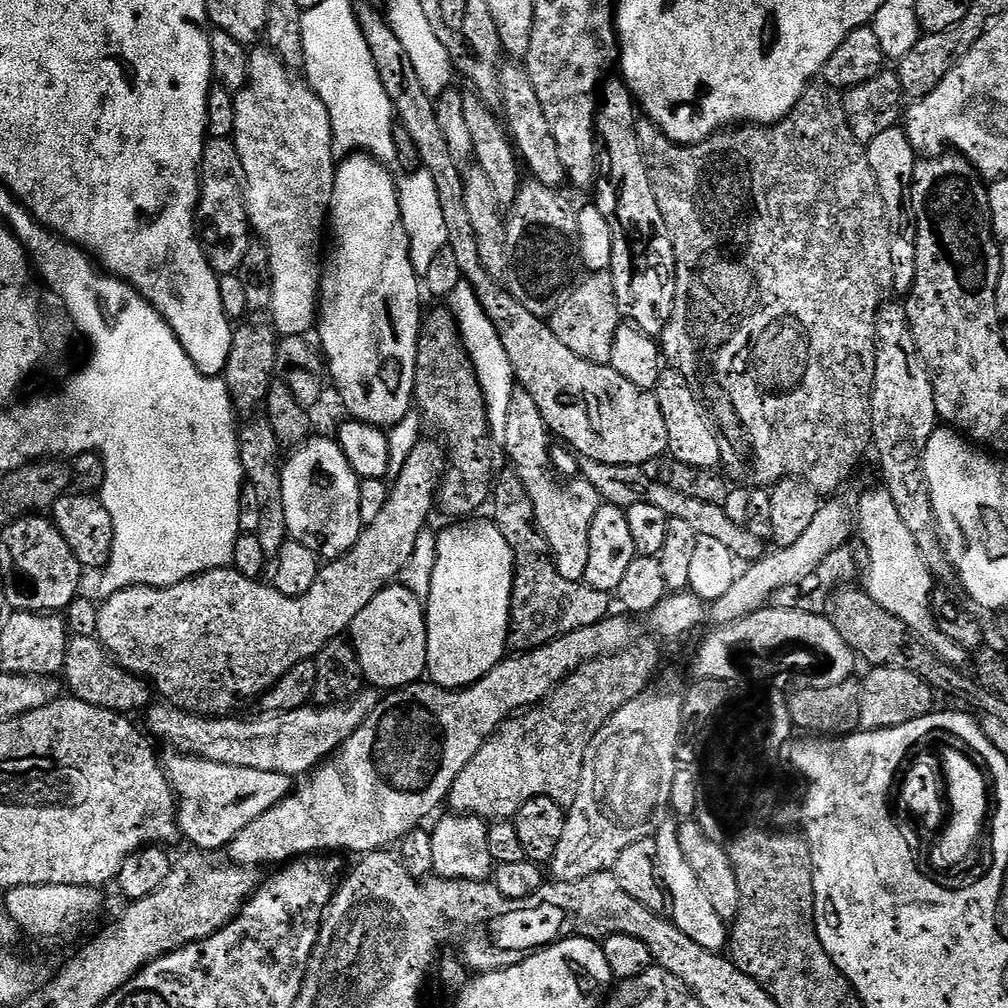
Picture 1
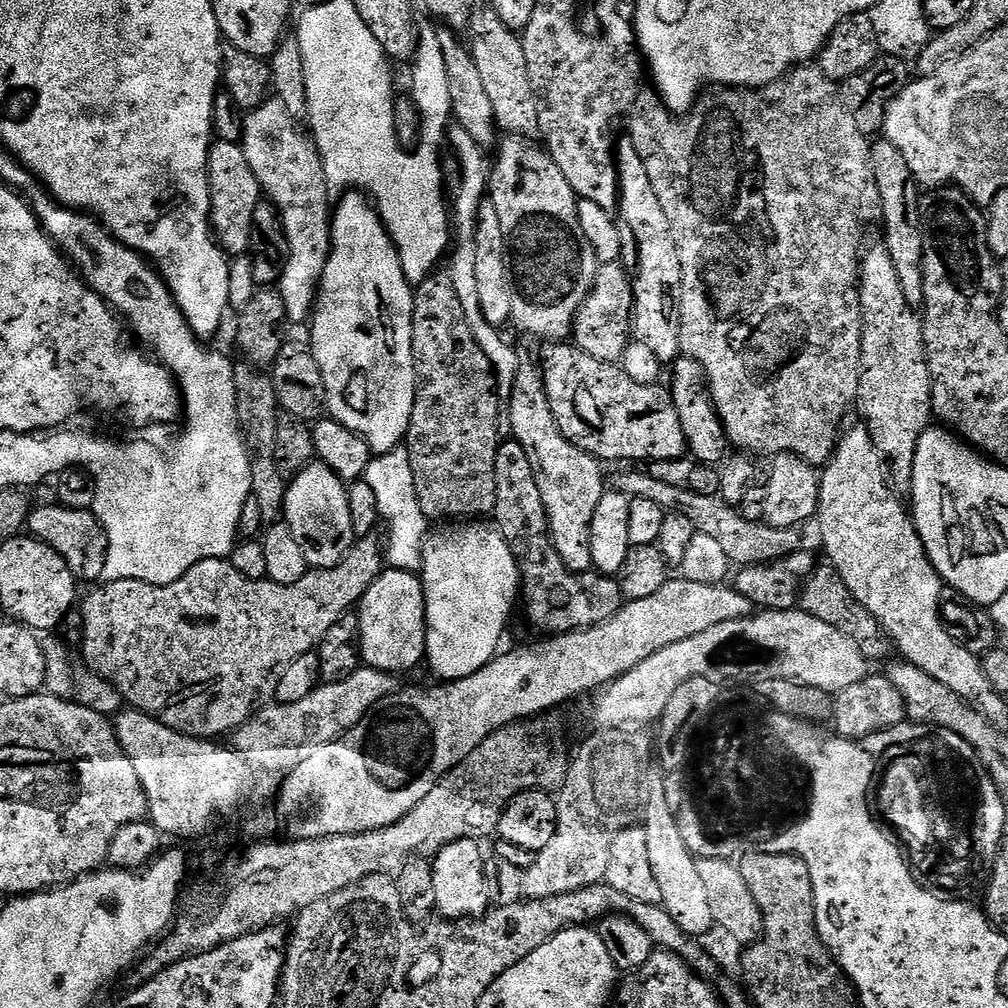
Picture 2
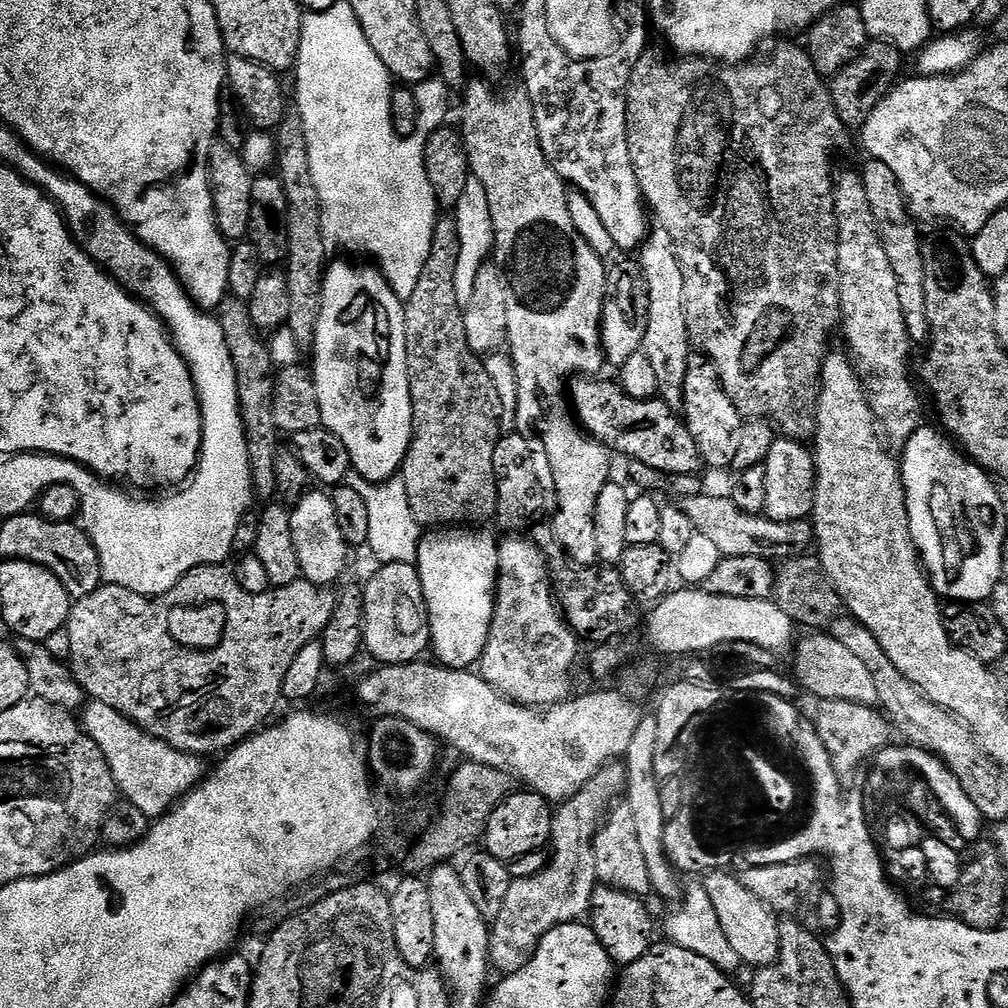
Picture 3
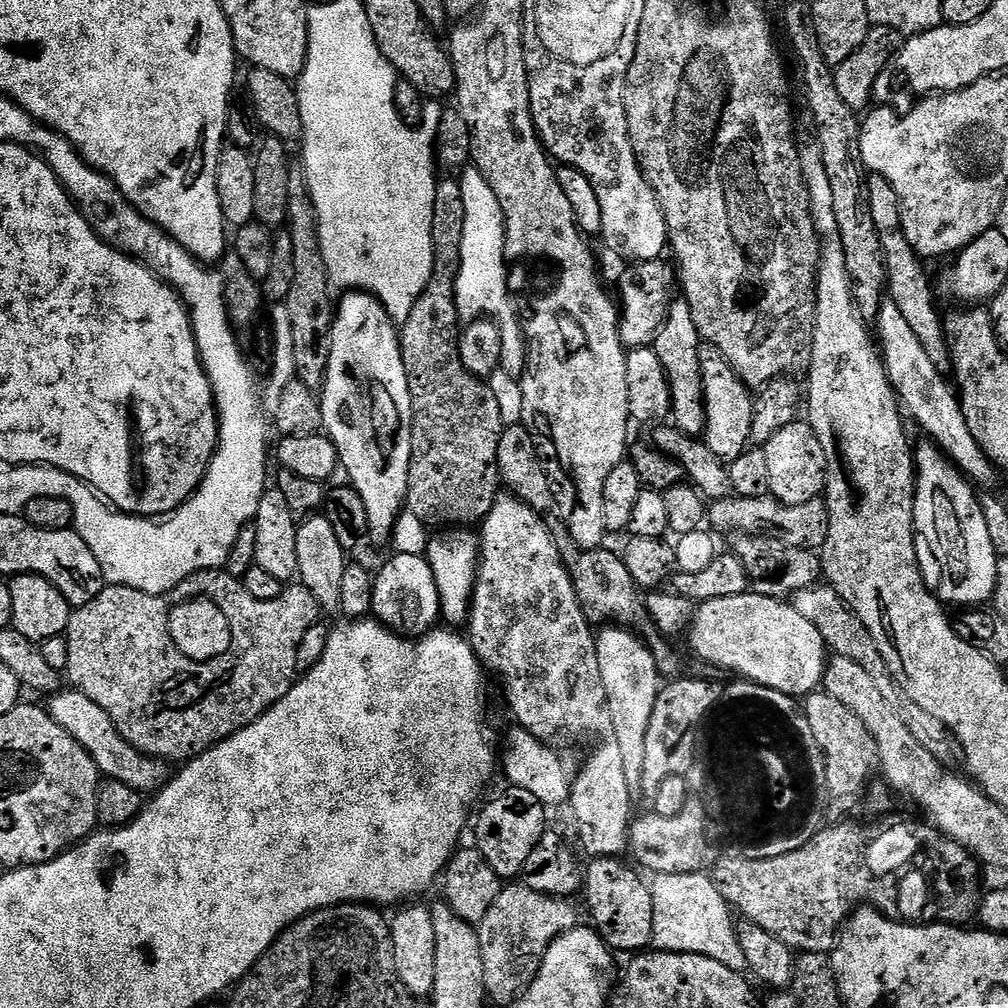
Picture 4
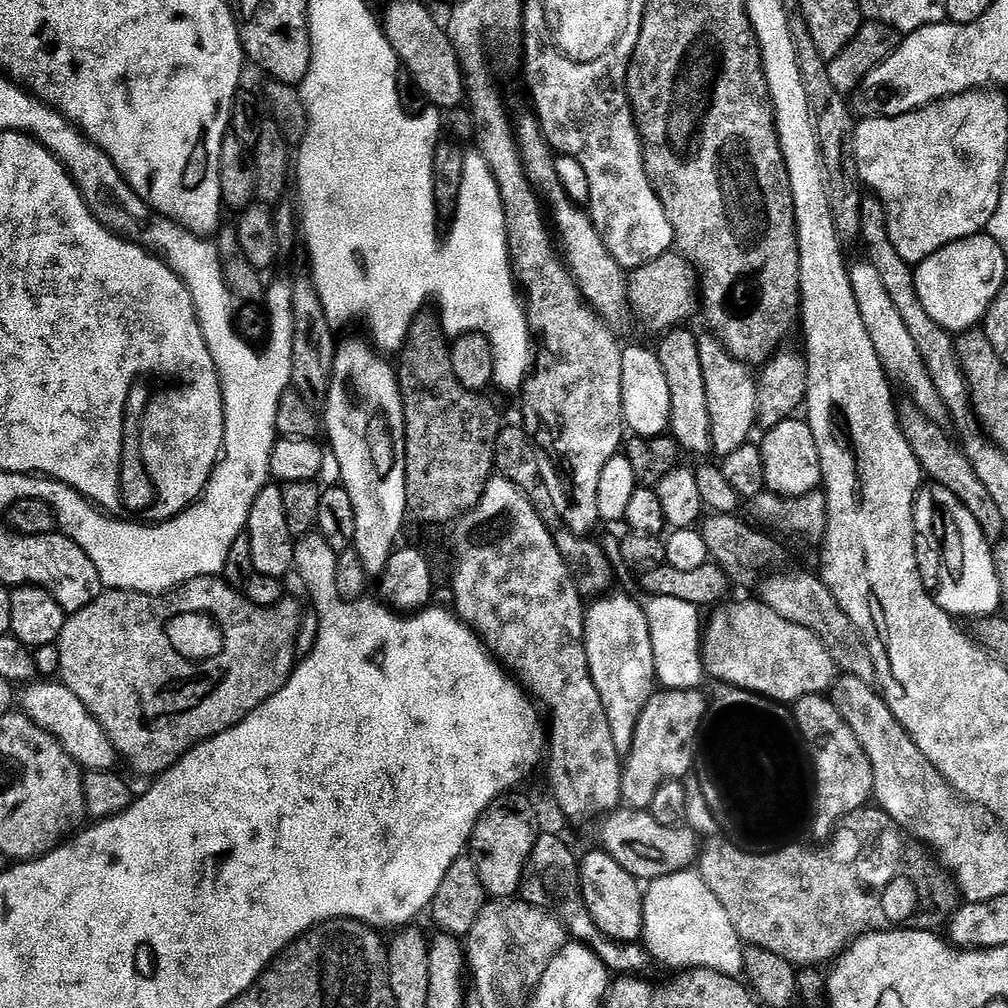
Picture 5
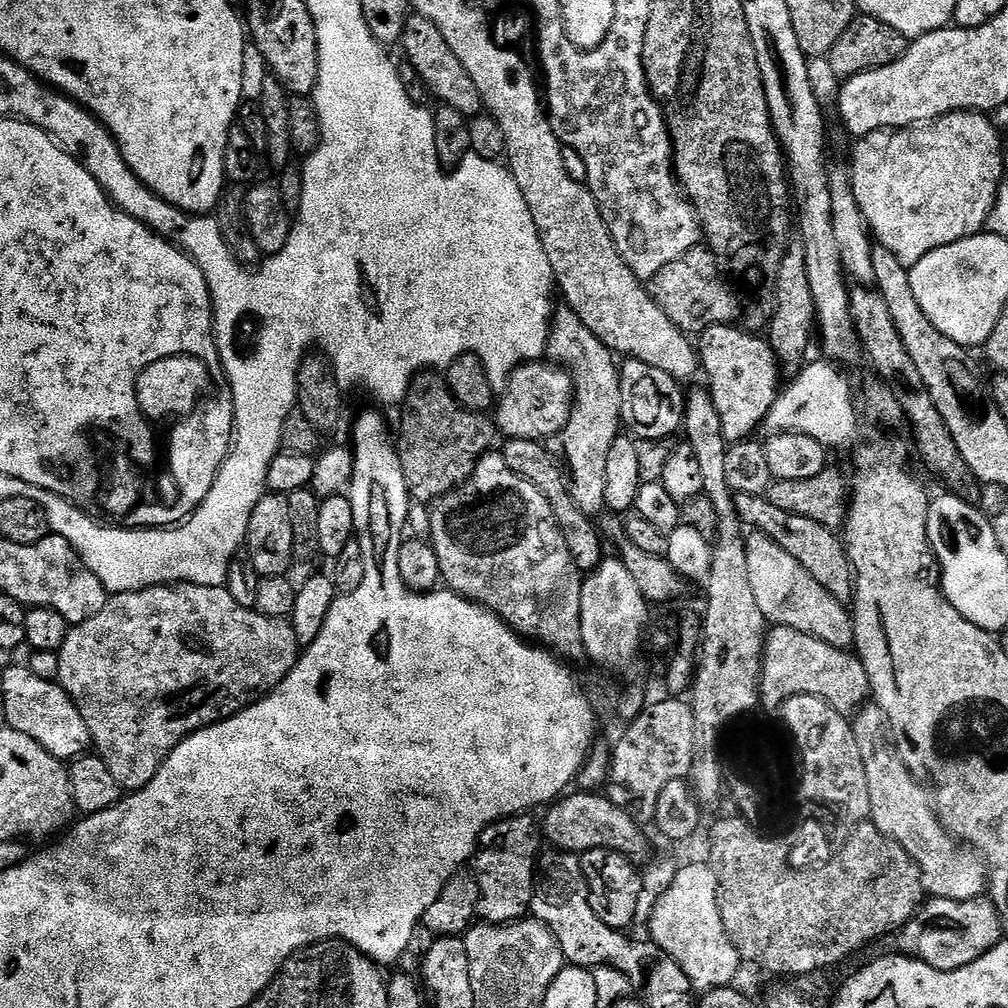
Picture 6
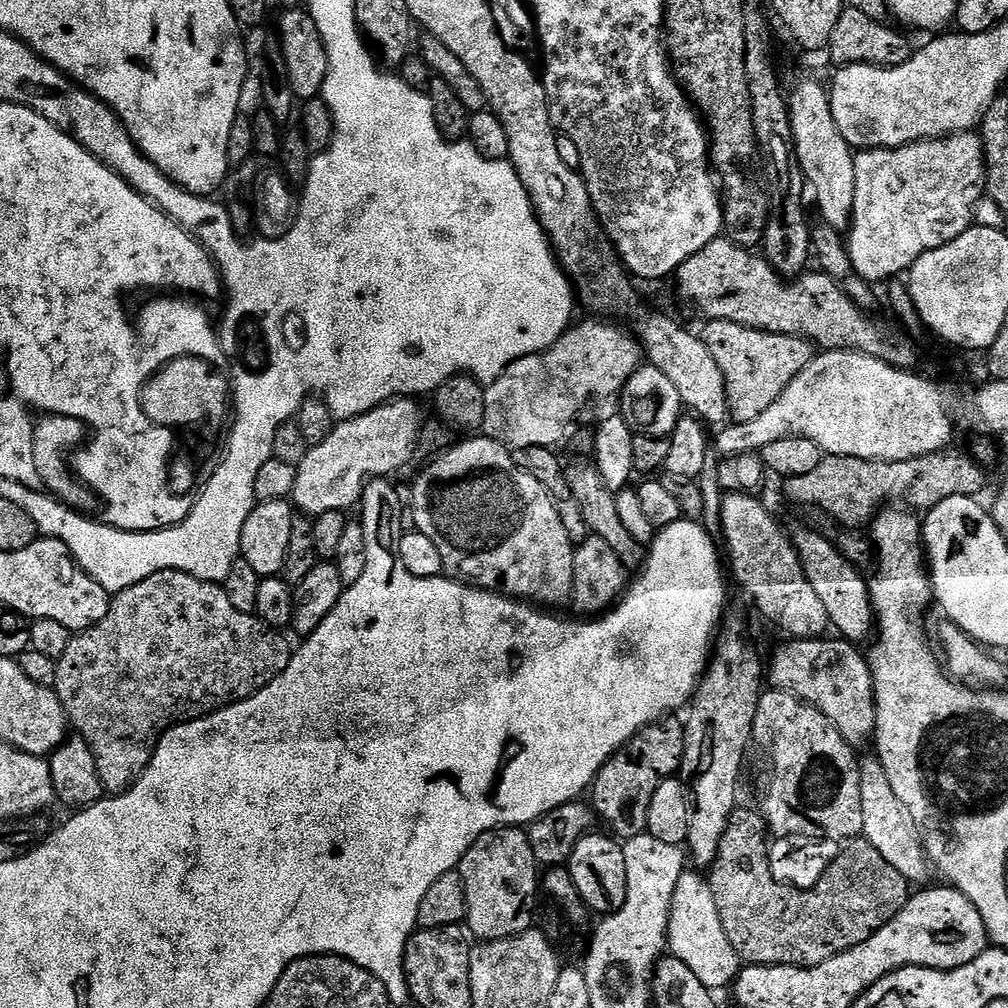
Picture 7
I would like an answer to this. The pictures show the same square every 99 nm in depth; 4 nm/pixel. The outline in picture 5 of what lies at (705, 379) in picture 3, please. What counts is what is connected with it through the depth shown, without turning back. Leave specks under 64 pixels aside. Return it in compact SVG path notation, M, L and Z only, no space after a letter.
M701 335L698 339L698 359L702 362L702 374L706 378L706 400L710 405L712 452L723 458L734 454L738 446L753 439L752 428L757 427L759 414L759 386L757 377L747 363L736 359L715 335Z

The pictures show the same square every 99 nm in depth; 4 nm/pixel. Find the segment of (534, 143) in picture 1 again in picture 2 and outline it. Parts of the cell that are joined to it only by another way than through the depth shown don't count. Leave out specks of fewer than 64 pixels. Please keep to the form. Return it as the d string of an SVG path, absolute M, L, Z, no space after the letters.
M477 6L466 29L466 43L472 50L474 66L478 66L478 74L490 98L490 106L494 106L497 129L504 134L535 137L540 130L538 102L534 86L530 86L530 70L526 70L523 39L498 18L495 10Z

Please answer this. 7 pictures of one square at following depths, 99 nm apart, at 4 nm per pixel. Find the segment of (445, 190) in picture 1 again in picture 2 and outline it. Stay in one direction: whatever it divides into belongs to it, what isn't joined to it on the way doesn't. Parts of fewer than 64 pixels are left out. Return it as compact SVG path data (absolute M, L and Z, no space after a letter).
M552 342L547 345L542 363L544 393L558 422L558 430L578 450L595 456L601 462L607 460L679 460L685 455L686 445L682 434L682 424L678 422L678 412L672 401L672 393L659 383L639 384L626 374L619 363L607 364L590 358L572 342Z

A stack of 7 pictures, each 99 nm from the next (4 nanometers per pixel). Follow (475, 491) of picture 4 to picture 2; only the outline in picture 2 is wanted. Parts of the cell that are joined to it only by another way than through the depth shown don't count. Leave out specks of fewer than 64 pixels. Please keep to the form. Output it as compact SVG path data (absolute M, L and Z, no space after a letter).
M433 271L421 284L415 285L412 298L412 361L416 393L406 447L422 514L429 522L460 522L465 518L487 517L496 497L494 458L502 443L502 399L496 389L490 360L482 352L482 347L478 346L467 324L447 271Z

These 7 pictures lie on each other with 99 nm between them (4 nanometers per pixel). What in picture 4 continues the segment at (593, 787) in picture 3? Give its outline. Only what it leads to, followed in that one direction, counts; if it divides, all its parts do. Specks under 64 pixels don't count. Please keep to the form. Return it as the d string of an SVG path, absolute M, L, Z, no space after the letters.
M512 882L501 887L494 906L486 910L486 918L478 926L484 990L489 1001L496 1004L515 1005L520 993L532 983L540 969L540 959L546 950L564 932L577 927L576 912L567 899L551 894L543 896L530 890L523 882Z

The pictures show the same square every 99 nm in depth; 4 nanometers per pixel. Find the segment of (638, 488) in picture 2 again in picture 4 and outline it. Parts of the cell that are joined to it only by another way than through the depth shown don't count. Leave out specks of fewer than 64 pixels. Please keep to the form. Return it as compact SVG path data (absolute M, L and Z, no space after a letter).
M733 494L711 501L706 508L706 520L709 525L713 524L711 527L717 533L732 532L742 536L784 540L786 546L798 546L811 552L823 549L830 530L828 506L823 499L802 502L802 506L786 506L770 494L762 498L742 498Z

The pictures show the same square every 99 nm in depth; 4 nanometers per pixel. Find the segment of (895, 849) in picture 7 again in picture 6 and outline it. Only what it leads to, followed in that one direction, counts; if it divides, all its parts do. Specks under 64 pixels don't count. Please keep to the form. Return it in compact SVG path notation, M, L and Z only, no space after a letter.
M861 707L855 713L851 726L854 742L858 742L858 754L862 758L870 823L898 845L903 855L912 859L929 897L938 900L981 899L986 892L985 865L975 851L961 847L940 823L940 817L930 803L929 793L920 789L921 781L908 771L896 755L895 747L886 735L886 721L880 708Z

